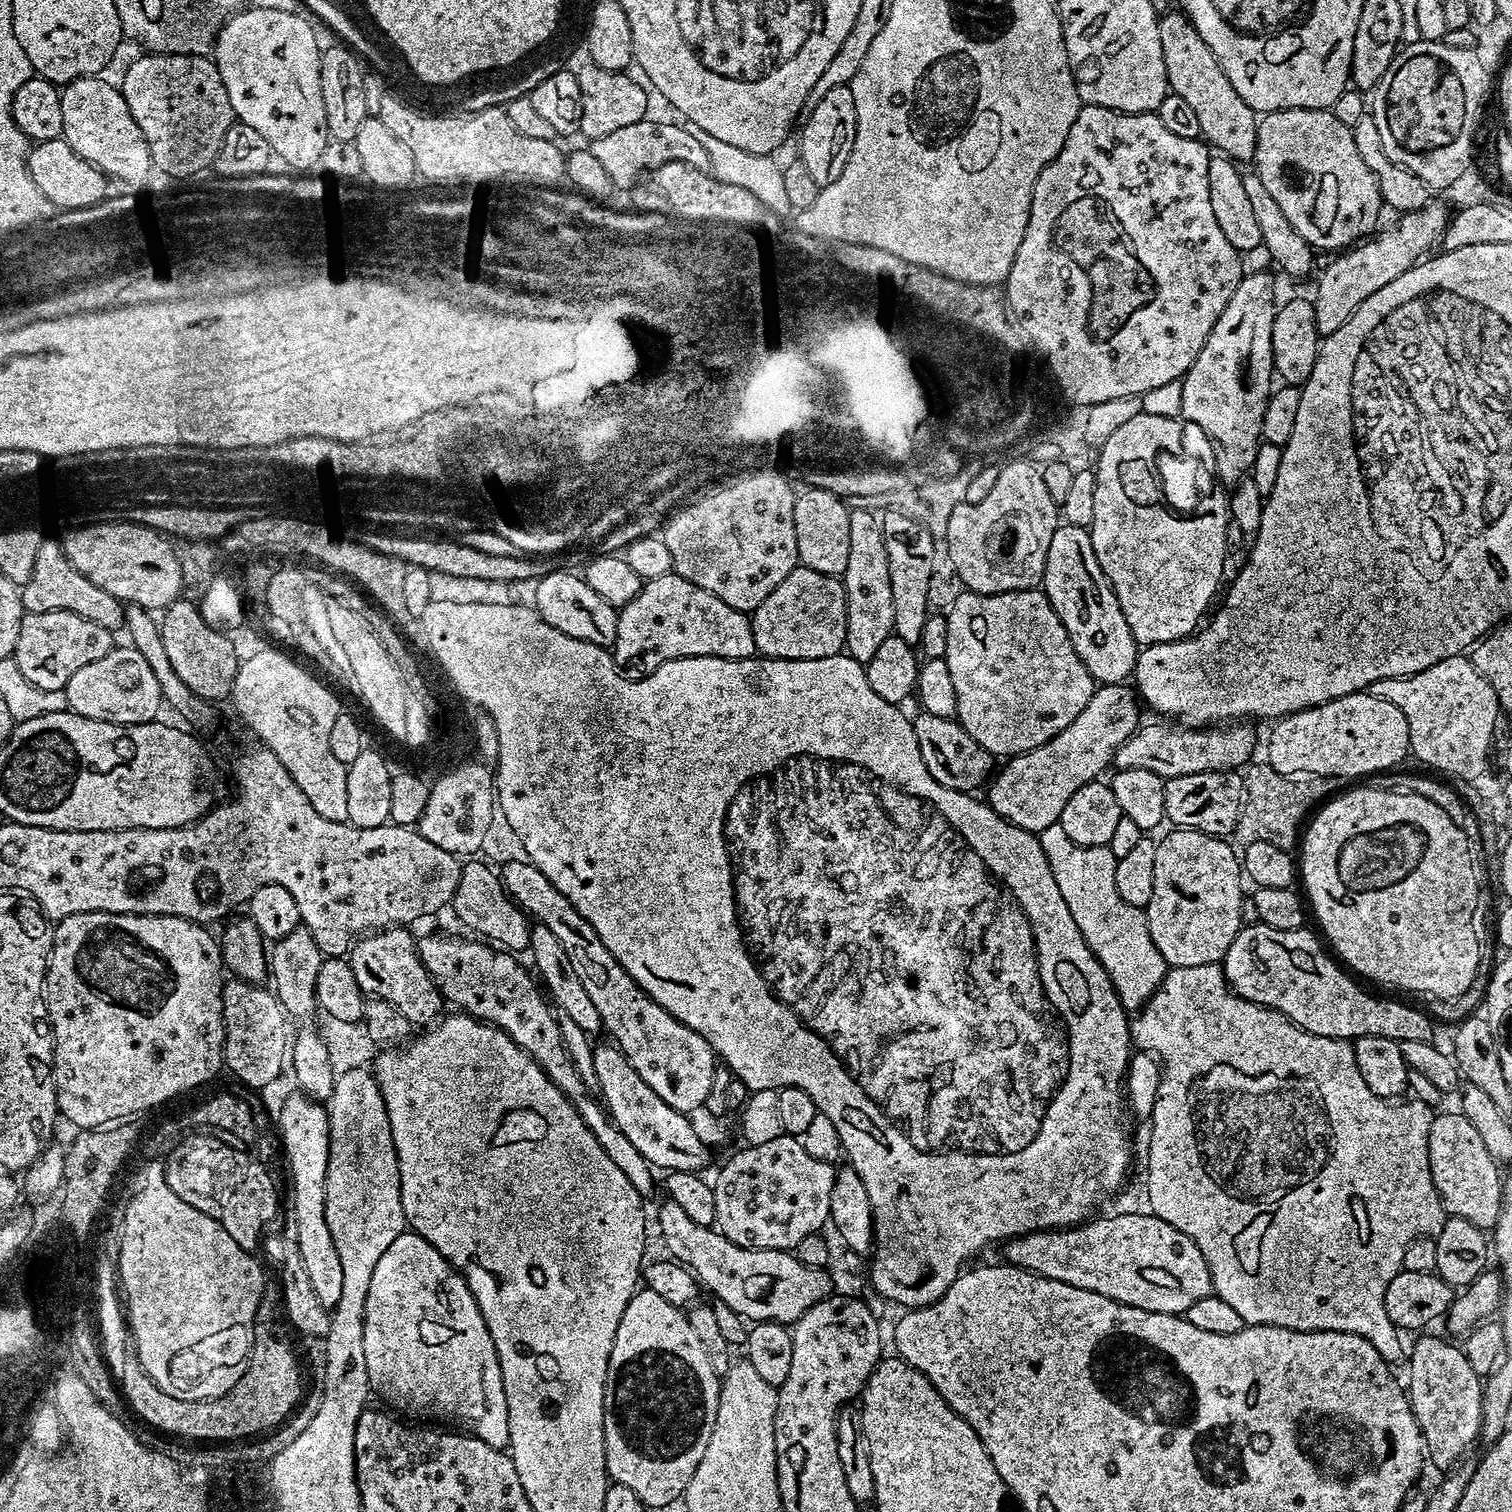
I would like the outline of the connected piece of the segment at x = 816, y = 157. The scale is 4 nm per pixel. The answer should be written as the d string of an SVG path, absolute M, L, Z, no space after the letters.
M849 85L834 86L803 117L804 129L800 132L800 152L798 159L804 163L807 172L814 177L814 182L821 186L834 182L838 174L846 166L848 159L852 157L852 147L856 137L856 123L858 122L858 110L854 106L854 94Z

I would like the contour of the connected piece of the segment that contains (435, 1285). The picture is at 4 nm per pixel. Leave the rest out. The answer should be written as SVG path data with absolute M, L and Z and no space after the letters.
M405 1230L390 1242L390 1247L386 1249L386 1254L378 1258L378 1266L374 1266L374 1275L370 1278L370 1290L366 1290L366 1310L364 1311L364 1329L362 1330L362 1350L366 1350L366 1374L368 1375L368 1387L373 1393L376 1392L388 1404L393 1404L397 1408L397 1413L408 1418L421 1416L424 1422L440 1422L445 1420L445 1425L455 1426L460 1430L467 1430L471 1435L477 1436L486 1446L495 1448L508 1448L510 1438L510 1418L506 1410L506 1390L502 1386L504 1372L500 1369L500 1359L494 1346L494 1338L490 1338L490 1330L482 1318L482 1310L478 1310L478 1302L474 1294L468 1289L468 1283L463 1276L449 1264L448 1259L434 1247L430 1242L426 1242L424 1236L420 1236L414 1230Z

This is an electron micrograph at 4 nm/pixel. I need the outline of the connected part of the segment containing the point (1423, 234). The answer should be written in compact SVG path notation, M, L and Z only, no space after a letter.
M1430 202L1413 212L1403 213L1393 228L1373 235L1347 250L1341 251L1337 260L1332 260L1324 268L1314 295L1314 318L1316 330L1321 337L1334 334L1351 321L1354 310L1370 298L1370 294L1382 292L1394 282L1394 278L1408 275L1414 265L1421 263L1432 247L1439 245L1448 229L1450 211L1444 204Z

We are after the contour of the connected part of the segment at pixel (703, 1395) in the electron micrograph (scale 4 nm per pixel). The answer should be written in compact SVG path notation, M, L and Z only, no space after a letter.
M641 1287L635 1292L626 1310L622 1310L622 1322L618 1322L618 1334L614 1334L606 1374L604 1445L611 1483L634 1490L648 1510L664 1508L675 1500L677 1503L686 1486L690 1486L690 1478L694 1478L702 1454L706 1454L710 1430L714 1430L714 1418L718 1414L720 1381L687 1315L666 1302L666 1298L654 1294L654 1290Z

